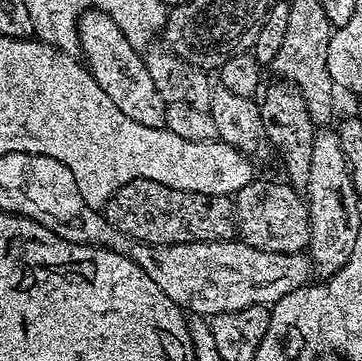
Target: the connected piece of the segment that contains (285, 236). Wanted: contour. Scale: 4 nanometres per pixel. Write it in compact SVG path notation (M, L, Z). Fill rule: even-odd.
M255 178L243 190L235 194L235 228L240 239L247 246L255 246L255 250L267 250L279 254L305 252L309 247L309 206L304 195L292 188L288 182L276 184L273 180Z

